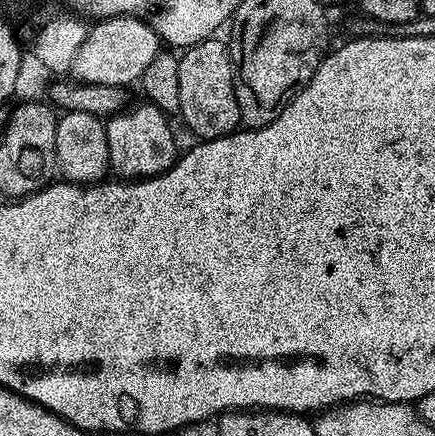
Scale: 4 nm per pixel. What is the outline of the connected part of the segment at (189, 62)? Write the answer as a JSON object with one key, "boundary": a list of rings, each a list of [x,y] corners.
{"boundary":[[[211,38],[194,44],[181,53],[180,66],[180,120],[183,120],[202,140],[227,136],[242,124],[236,87],[236,64],[230,61],[230,52]]]}

